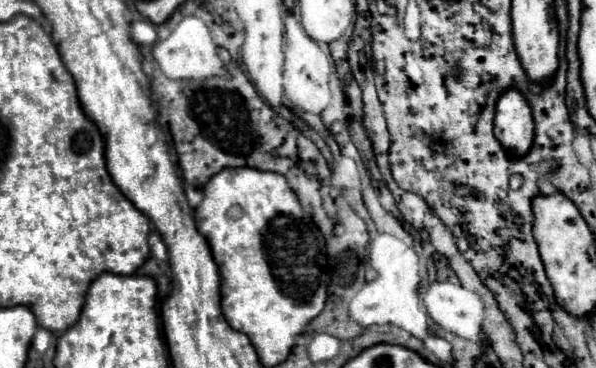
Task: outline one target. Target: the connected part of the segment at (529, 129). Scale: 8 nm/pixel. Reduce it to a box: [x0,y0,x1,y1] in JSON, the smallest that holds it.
[495,89,533,157]

